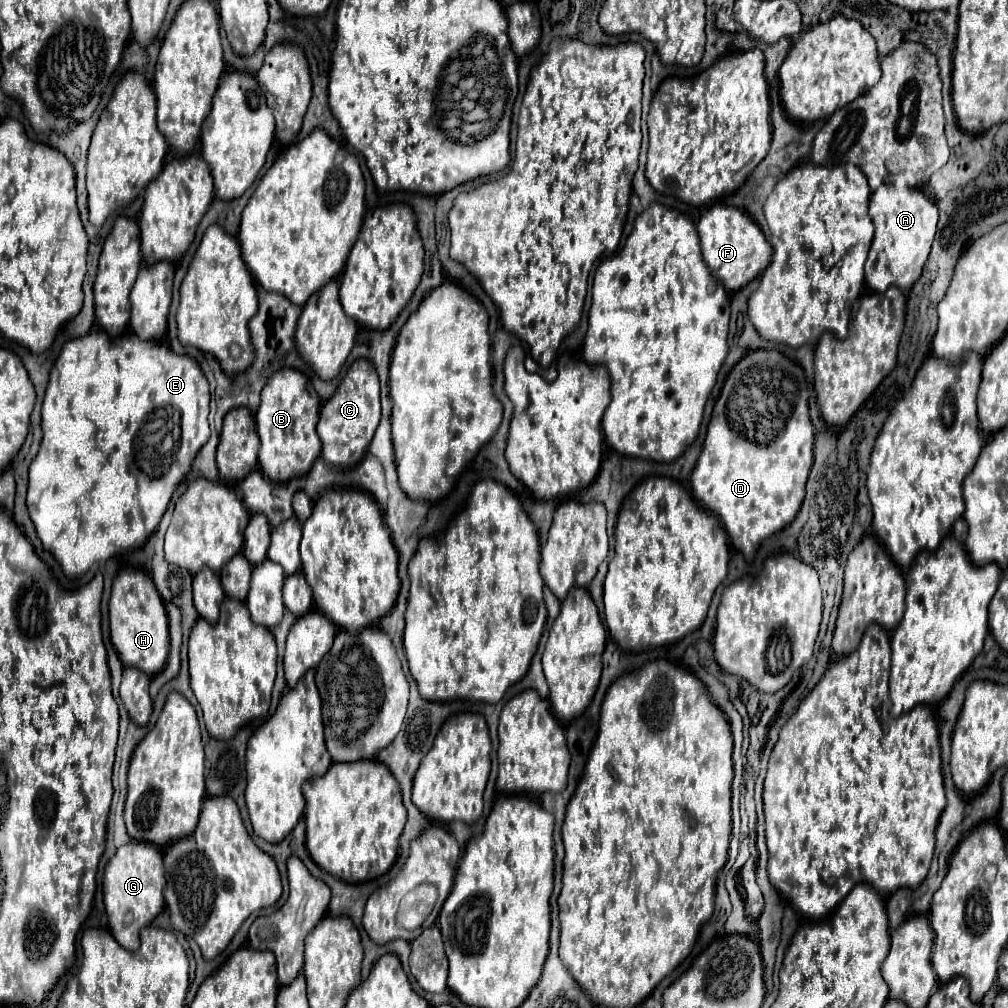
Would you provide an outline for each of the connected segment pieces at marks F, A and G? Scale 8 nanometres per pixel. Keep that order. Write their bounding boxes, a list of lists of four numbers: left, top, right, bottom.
[[697,206,773,292],[864,184,939,294],[103,840,165,948]]

